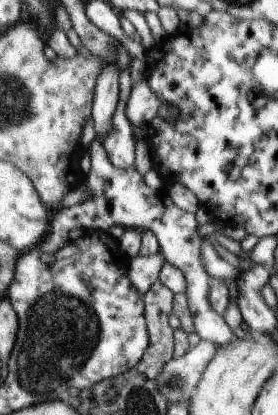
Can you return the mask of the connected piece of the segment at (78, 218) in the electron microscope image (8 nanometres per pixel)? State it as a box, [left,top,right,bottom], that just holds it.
[39,137,238,348]

